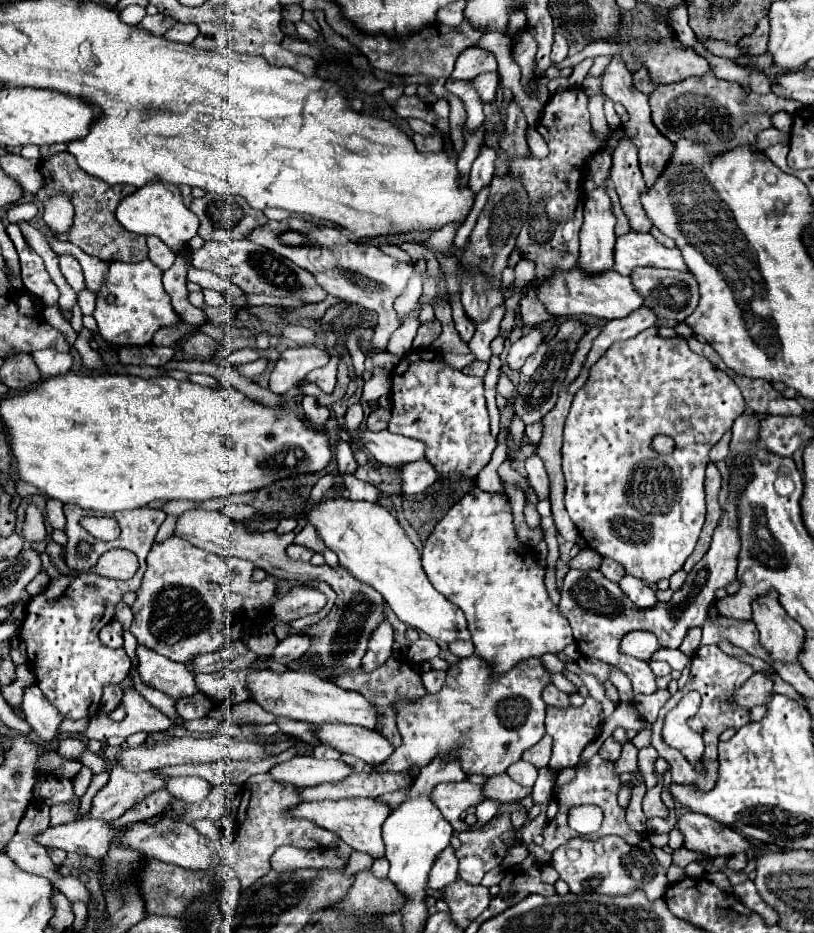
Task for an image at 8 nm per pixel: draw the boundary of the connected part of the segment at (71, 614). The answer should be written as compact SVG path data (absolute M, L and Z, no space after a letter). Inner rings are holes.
M69 504L65 506L65 516L67 516L65 562L67 562L67 568L77 574L75 576L61 574L59 578L53 578L43 592L35 594L25 606L25 618L19 630L21 640L27 644L29 660L35 666L37 686L49 698L49 702L61 712L61 716L69 720L91 718L93 714L97 714L99 702L101 702L101 688L105 684L119 684L129 674L131 660L125 654L125 650L113 650L105 646L99 640L99 632L103 626L109 624L109 620L113 620L115 606L121 602L123 594L137 592L141 588L141 580L147 570L145 558L153 546L153 538L161 522L167 518L163 510L153 510L153 508L115 512L111 516L119 522L121 534L113 542L101 542L93 538L79 524L79 520L87 514L95 514L95 512L85 512L83 508L69 506ZM83 540L93 542L95 546L89 558L79 558L77 554L77 544ZM113 548L123 548L123 550L131 550L137 554L141 566L131 580L99 578L99 574L95 572L99 556ZM89 584L97 584L97 588L87 588Z

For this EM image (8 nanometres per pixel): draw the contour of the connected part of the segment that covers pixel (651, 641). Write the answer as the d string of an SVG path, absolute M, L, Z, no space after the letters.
M629 632L625 636L625 640L621 640L619 648L627 656L633 656L633 658L639 658L639 660L647 660L661 646L657 644L655 634L651 634L651 632Z

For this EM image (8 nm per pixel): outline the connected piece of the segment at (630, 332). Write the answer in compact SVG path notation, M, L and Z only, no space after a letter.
M639 308L637 312L631 312L627 318L621 318L621 320L609 320L603 326L601 334L593 340L593 346L581 366L591 368L609 350L609 346L613 342L629 340L629 338L637 336L641 330L655 326L655 322L657 322L657 316L653 316L653 312L649 308Z

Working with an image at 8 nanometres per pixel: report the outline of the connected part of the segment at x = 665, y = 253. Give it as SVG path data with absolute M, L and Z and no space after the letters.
M631 230L617 238L613 270L629 276L639 266L687 270L679 248L665 248L651 234Z

